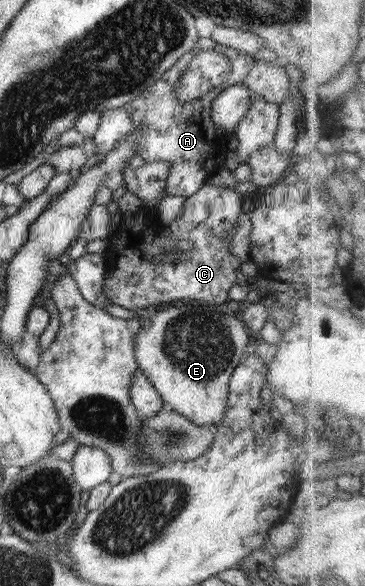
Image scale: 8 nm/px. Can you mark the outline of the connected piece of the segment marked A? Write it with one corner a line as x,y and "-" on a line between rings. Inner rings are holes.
200,37
190,52
182,55
173,65
175,72
182,72
188,68
194,55
202,50
214,50
226,55
230,61
231,71
228,78
220,85
211,88
198,98
180,102
172,92
170,80
159,80
150,85
140,96
127,102
124,106
114,110
104,111
101,114
99,127
95,135
90,138
96,145
98,153
105,156
116,148
124,137
134,131
139,132
136,152
145,163
170,163
170,174
164,186
166,196
184,196
188,199
204,187
204,184
213,177
223,166
224,158
228,154
227,140
230,134
220,130
210,118
211,104
225,88
233,84
240,84
244,77
255,65
256,58
238,50
222,46
210,38

